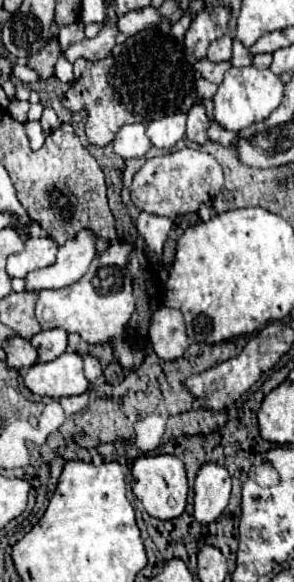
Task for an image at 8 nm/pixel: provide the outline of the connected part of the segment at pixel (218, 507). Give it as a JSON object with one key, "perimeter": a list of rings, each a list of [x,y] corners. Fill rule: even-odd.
{"perimeter":[[[203,463],[195,477],[195,519],[203,525],[213,523],[229,503],[231,477],[219,463]]]}

